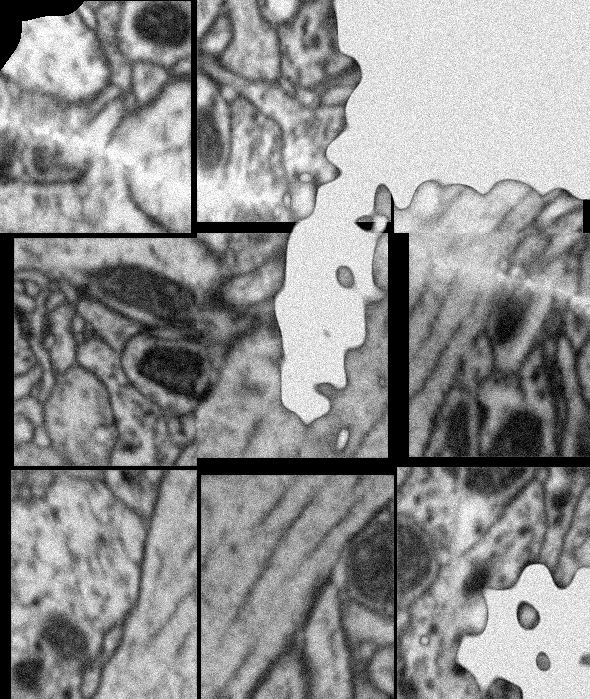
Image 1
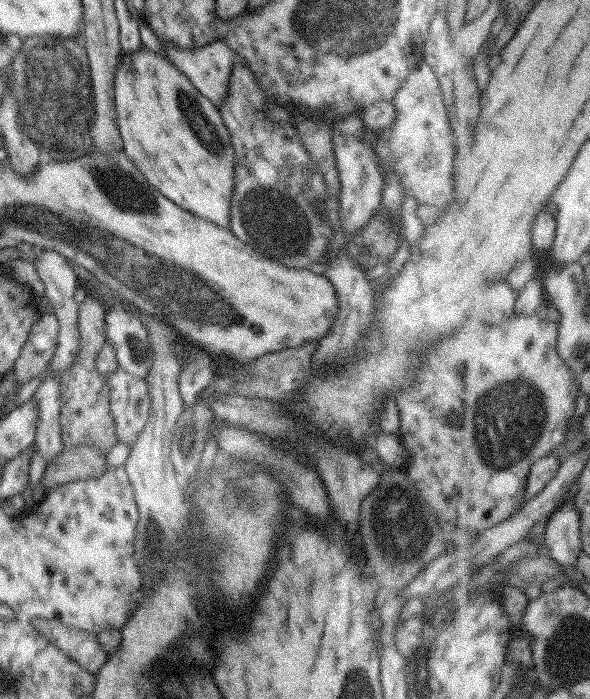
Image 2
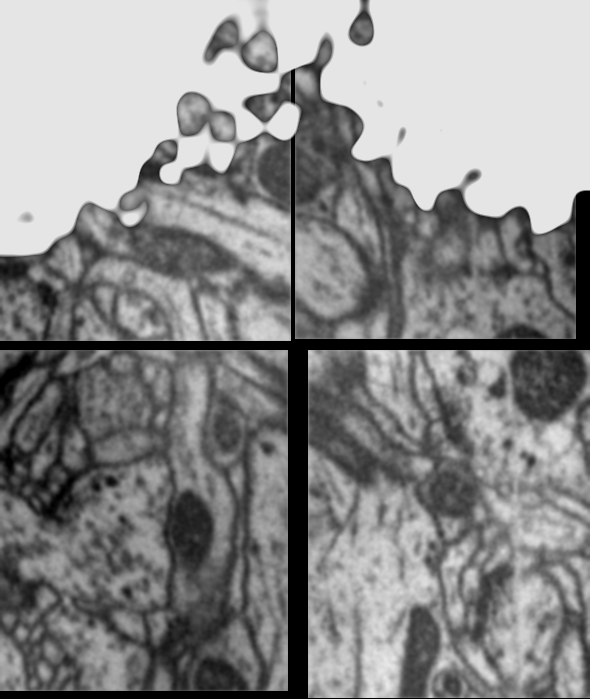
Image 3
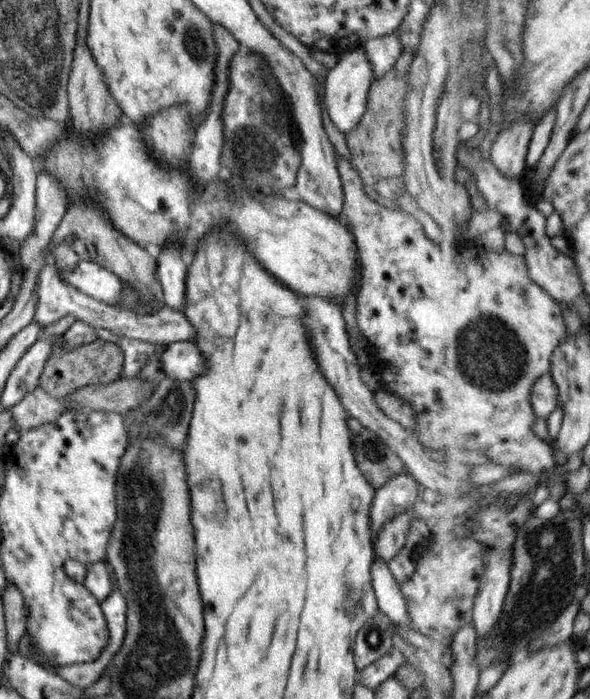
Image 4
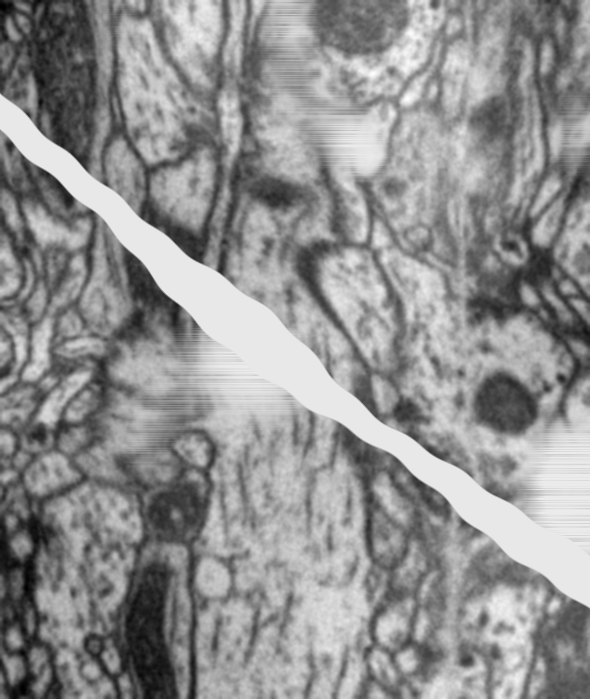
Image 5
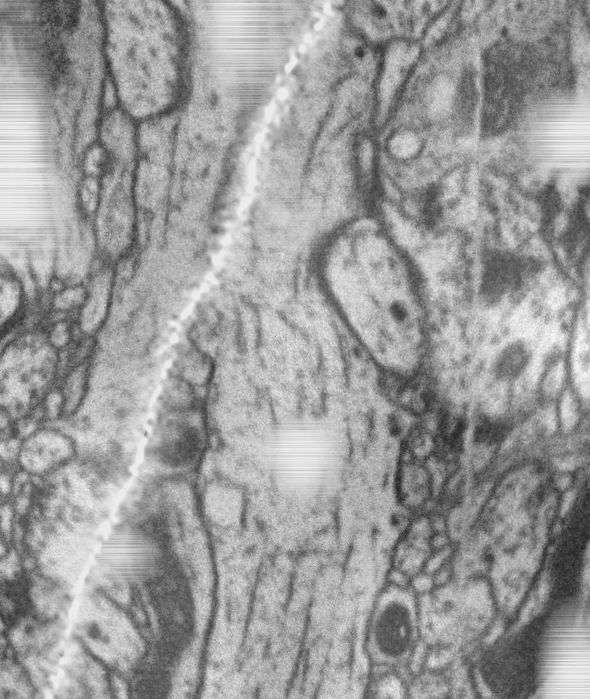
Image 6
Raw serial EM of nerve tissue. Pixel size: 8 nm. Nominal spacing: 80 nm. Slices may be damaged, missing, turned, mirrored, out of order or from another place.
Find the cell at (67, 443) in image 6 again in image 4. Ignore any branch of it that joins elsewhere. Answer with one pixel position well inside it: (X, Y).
(35, 410)

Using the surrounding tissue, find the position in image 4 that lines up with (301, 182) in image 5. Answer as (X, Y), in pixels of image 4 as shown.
(280, 134)

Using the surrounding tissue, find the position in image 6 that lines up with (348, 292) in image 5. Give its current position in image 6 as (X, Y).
(336, 270)

